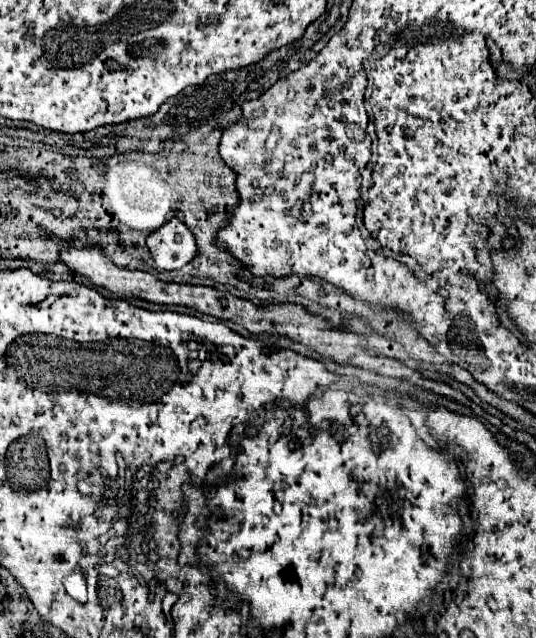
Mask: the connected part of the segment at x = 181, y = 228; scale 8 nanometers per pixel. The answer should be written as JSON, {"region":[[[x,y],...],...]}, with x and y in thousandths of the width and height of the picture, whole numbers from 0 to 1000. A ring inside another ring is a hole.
{"region":[[[319,343],[285,362],[274,371],[274,387],[293,422],[308,425],[338,422],[371,400],[364,368],[341,350],[334,350],[334,343]]]}

